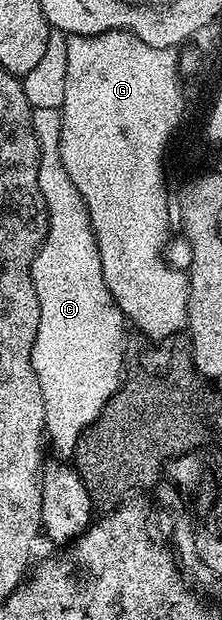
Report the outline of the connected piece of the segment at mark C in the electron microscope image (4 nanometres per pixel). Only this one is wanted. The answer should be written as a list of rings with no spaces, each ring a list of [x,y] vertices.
[[[33,108],[33,127],[39,144],[39,192],[43,192],[43,200],[49,217],[47,236],[39,248],[39,252],[33,261],[33,283],[35,292],[39,296],[39,332],[35,336],[35,344],[31,352],[31,360],[35,368],[35,376],[39,376],[39,388],[43,392],[45,401],[45,432],[47,442],[53,445],[53,450],[58,459],[69,460],[73,457],[73,451],[77,448],[77,442],[81,439],[81,433],[101,414],[101,409],[109,405],[109,399],[117,393],[123,381],[123,367],[127,362],[127,337],[125,338],[125,326],[127,319],[117,306],[117,301],[111,296],[107,284],[103,280],[103,260],[99,256],[99,248],[95,240],[95,232],[91,228],[91,216],[87,212],[87,204],[83,204],[83,196],[79,196],[79,188],[75,188],[71,176],[67,176],[67,168],[63,168],[63,160],[59,156],[59,140],[61,139],[61,112],[55,108]]]

